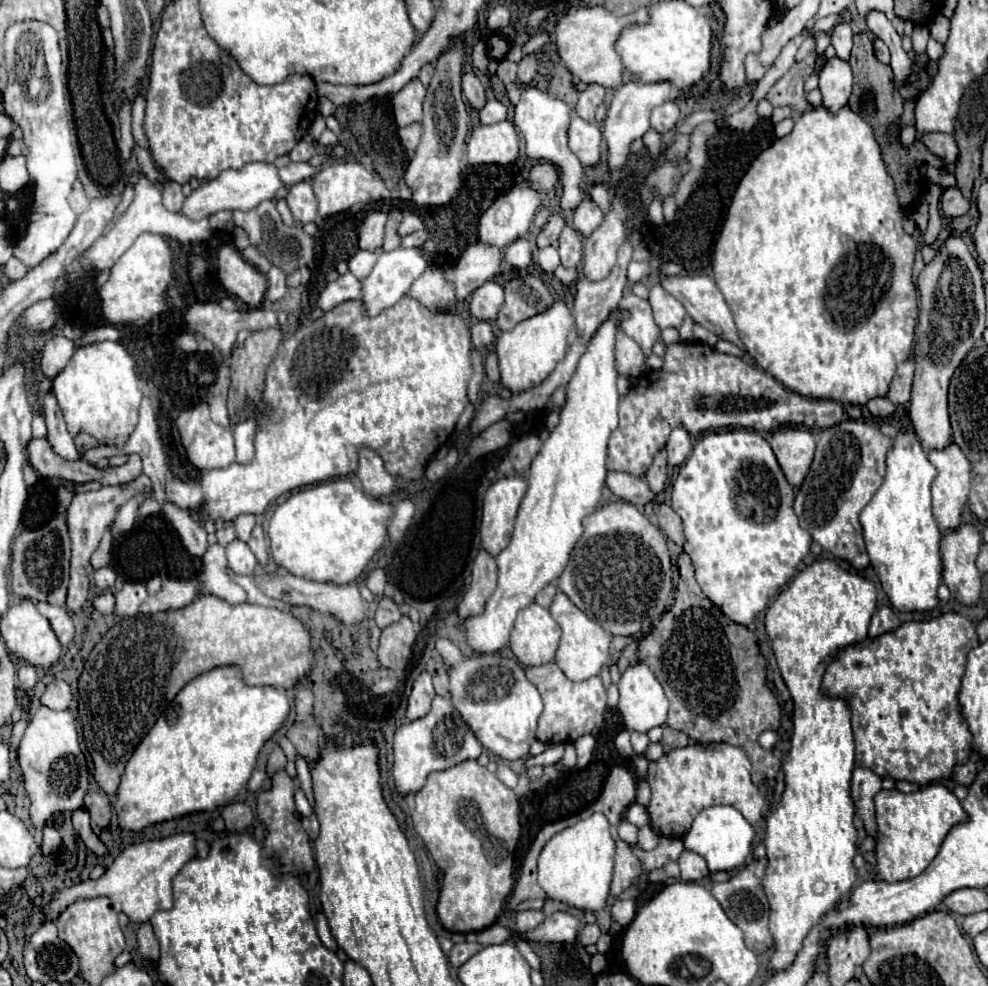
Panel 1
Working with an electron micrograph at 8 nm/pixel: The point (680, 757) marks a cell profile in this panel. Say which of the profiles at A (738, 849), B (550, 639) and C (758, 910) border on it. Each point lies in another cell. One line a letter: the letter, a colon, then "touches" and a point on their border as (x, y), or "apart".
A: touches (715, 805)
B: apart
C: apart

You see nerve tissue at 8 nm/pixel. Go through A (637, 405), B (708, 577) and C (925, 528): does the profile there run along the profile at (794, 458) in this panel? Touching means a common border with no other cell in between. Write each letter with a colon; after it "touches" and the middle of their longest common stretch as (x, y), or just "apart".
A: touches (793, 425)
B: touches (780, 464)
C: apart

